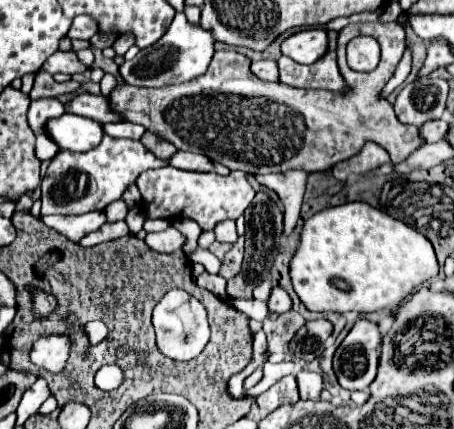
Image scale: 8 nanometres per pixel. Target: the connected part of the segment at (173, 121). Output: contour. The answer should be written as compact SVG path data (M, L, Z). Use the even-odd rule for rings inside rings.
M400 22L350 24L338 36L338 66L346 92L302 90L282 82L264 82L252 74L246 56L220 50L214 54L208 70L196 80L164 88L116 86L110 104L128 122L146 128L162 122L162 138L178 150L204 154L230 170L242 170L246 174L286 172L294 168L306 172L328 170L352 158L366 142L376 142L390 154L392 164L400 164L424 140L416 126L400 124L388 100L382 100L378 94L392 78L404 48L404 26ZM362 34L374 36L382 48L382 60L372 72L354 72L346 64L346 44Z

